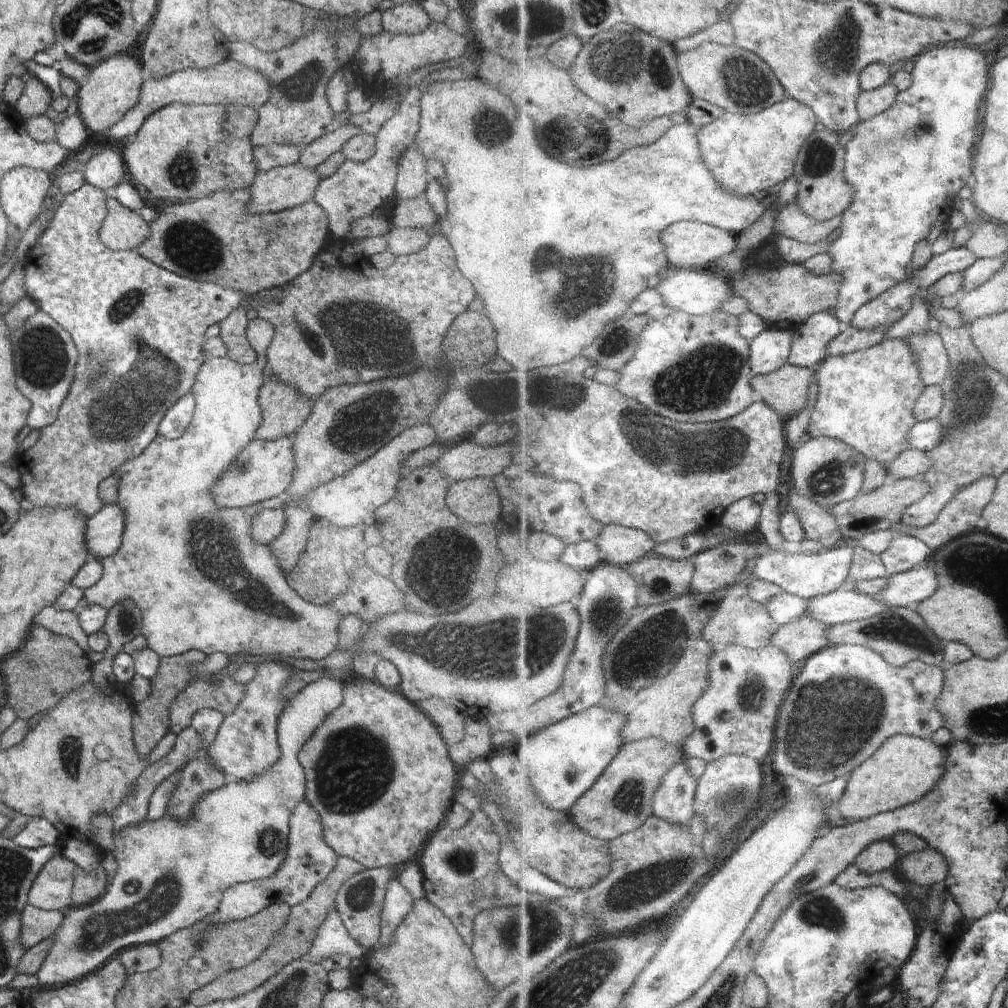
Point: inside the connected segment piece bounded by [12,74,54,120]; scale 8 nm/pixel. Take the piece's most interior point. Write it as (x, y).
(36, 97)

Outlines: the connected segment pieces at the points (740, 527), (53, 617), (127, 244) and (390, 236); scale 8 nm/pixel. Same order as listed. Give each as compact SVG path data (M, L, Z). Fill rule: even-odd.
M746 497L728 507L723 524L743 535L759 528L762 513L763 505L753 497Z
M54 607L43 608L36 616L34 624L43 626L53 633L70 637L86 653L91 651L89 637L79 623L78 615L72 611L59 611Z
M112 196L107 199L107 215L99 230L100 240L113 251L130 251L151 235L149 223Z
M392 226L385 237L387 238L387 251L397 257L422 250L431 239L425 227L411 229Z

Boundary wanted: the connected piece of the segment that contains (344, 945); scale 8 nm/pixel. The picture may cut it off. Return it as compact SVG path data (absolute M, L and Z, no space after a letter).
M334 910L318 929L317 937L306 958L313 963L321 964L321 960L336 953L349 956L351 960L362 960L364 957L371 959L375 955L375 950L368 950L358 944L348 934L338 912Z

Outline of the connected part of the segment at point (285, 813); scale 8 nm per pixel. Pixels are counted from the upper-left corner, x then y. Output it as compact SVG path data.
M325 675L319 678L316 682L310 683L297 693L290 694L286 698L281 713L278 715L278 722L276 727L278 744L280 747L280 756L278 760L271 764L267 770L263 770L259 775L253 776L248 780L234 781L232 783L226 783L224 786L217 788L216 790L204 793L199 796L199 799L193 806L194 816L191 819L184 819L183 821L175 821L172 817L164 816L158 820L146 820L132 826L122 827L115 835L113 834L114 848L112 850L112 856L118 864L118 871L116 876L112 880L109 880L108 887L105 893L93 903L87 904L84 908L74 907L71 904L71 891L73 886L73 878L77 866L74 861L68 860L62 852L56 853L50 860L44 864L42 870L36 875L34 882L32 883L31 889L27 896L27 902L35 907L44 909L45 911L58 910L64 916L64 922L58 927L58 930L54 934L54 944L51 946L49 953L45 956L42 961L36 978L42 986L62 987L68 984L73 984L78 979L85 977L86 974L90 974L93 970L100 968L106 961L112 959L118 955L123 949L131 946L138 946L150 943L159 943L163 938L170 936L173 932L179 931L180 929L186 928L191 924L194 924L200 919L210 917L213 915L219 907L222 895L227 888L234 886L238 883L247 883L250 881L261 881L262 879L272 876L281 865L281 862L285 859L288 846L289 837L289 818L291 817L292 811L295 806L305 800L305 774L298 760L300 749L304 746L304 743L314 734L314 731L318 726L324 722L324 719L336 710L337 706L343 699L343 687L345 683Z

